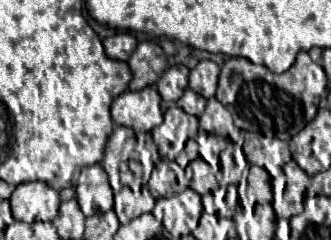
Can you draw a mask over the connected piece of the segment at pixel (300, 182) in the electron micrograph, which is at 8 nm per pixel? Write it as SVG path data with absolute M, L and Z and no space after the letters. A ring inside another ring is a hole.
M290 160L284 166L284 174L288 178L288 182L286 182L286 196L290 200L290 206L296 208L296 210L302 210L304 192L306 192L306 186L310 184L310 176L294 160Z

